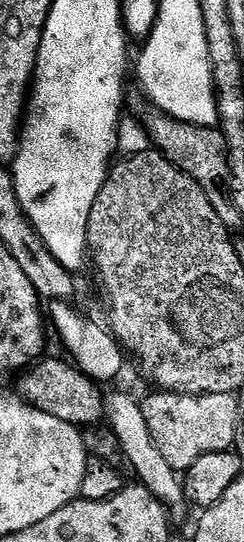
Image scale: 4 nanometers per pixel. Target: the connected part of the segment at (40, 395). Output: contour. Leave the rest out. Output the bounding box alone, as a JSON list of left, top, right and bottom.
[19,358,106,426]

